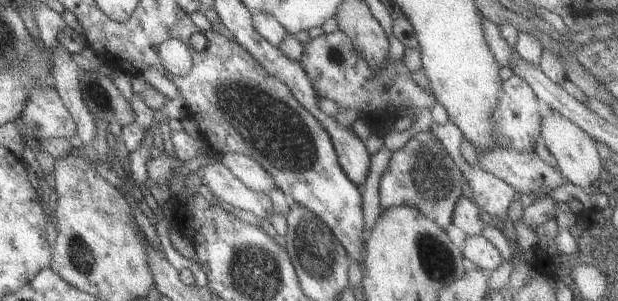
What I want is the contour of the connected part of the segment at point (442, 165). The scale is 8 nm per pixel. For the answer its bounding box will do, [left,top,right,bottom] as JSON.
[379,128,464,230]

